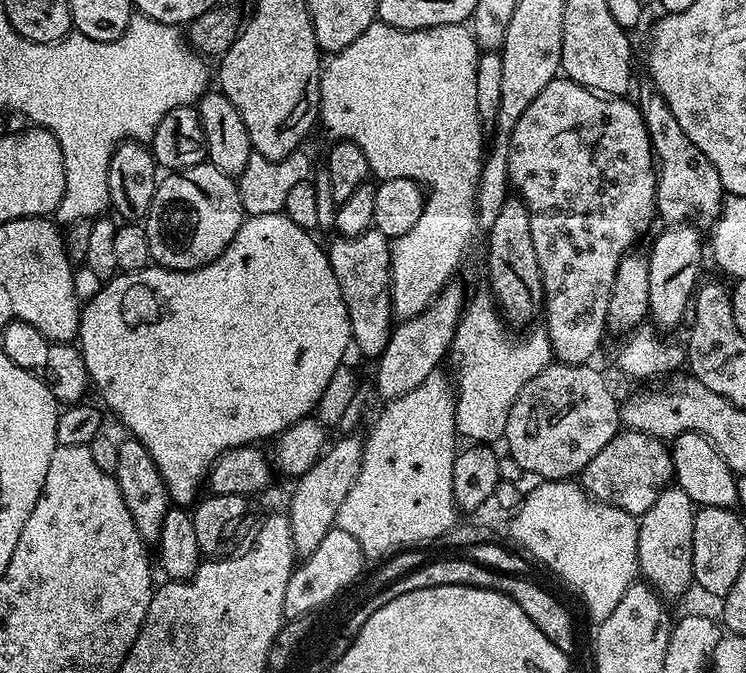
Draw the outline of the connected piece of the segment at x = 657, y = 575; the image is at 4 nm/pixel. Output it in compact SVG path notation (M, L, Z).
M669 486L654 498L654 506L646 510L644 515L639 517L638 523L638 562L640 563L639 575L647 583L652 585L652 589L659 594L665 601L676 600L689 587L693 587L692 579L692 543L694 542L694 518L696 512L690 494L686 490Z

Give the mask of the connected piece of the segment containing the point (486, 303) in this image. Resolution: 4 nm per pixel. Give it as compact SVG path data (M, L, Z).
M484 290L467 301L450 351L456 389L456 430L463 439L464 436L468 439L465 441L499 441L522 386L553 363L547 331L535 328L529 336L516 336L512 340L491 291Z

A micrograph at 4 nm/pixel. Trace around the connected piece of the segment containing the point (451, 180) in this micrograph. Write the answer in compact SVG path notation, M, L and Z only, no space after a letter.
M379 22L370 25L365 32L358 34L346 50L335 53L332 60L323 65L320 73L320 115L319 123L324 124L326 131L332 138L349 140L362 148L362 153L369 163L370 173L377 181L389 180L390 178L410 178L417 184L427 189L428 193L424 202L423 219L436 220L436 248L399 248L392 249L392 310L401 321L408 320L412 316L417 316L431 306L432 300L445 287L447 287L452 276L460 268L460 263L464 260L464 255L468 252L468 247L472 244L472 239L478 233L476 222L476 189L480 186L480 171L484 165L486 157L486 136L484 140L485 125L480 122L478 114L478 82L476 81L476 71L478 70L478 58L481 49L478 47L476 37L473 36L473 29L467 23L463 24L443 24L433 28L395 28L389 24Z

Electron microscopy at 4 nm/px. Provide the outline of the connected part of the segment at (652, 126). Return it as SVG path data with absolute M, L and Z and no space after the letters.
M645 82L641 86L638 107L646 122L646 130L652 143L652 154L656 158L656 216L664 219L663 223L668 226L689 223L701 230L711 229L716 223L716 217L726 195L722 178L718 178L718 170L714 170L710 158L706 158L706 154L702 154L702 150L698 150L698 146L694 146L690 138L686 138L682 126L678 126L678 118L670 114L670 106L666 106L666 102L651 83Z

